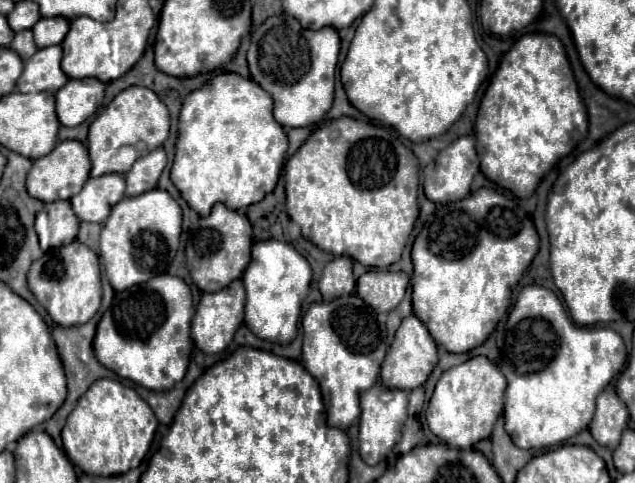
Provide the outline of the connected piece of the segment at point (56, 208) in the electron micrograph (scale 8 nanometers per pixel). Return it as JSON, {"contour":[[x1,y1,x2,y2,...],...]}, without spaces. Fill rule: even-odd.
{"contour":[[53,201,45,205,45,213,49,219,49,237,47,241,41,241,39,235,39,243,43,251,49,251,51,247,63,247,71,241,77,239,77,231,79,231,79,217,75,215,73,207,69,201]]}

